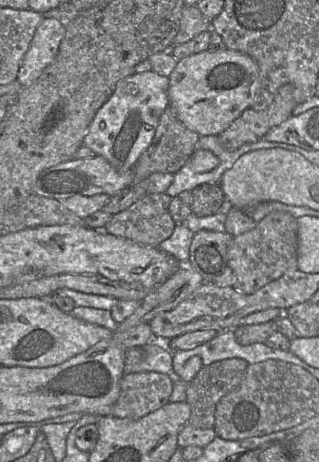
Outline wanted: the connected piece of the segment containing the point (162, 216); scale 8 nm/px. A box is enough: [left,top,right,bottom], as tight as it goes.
[104,192,177,247]

